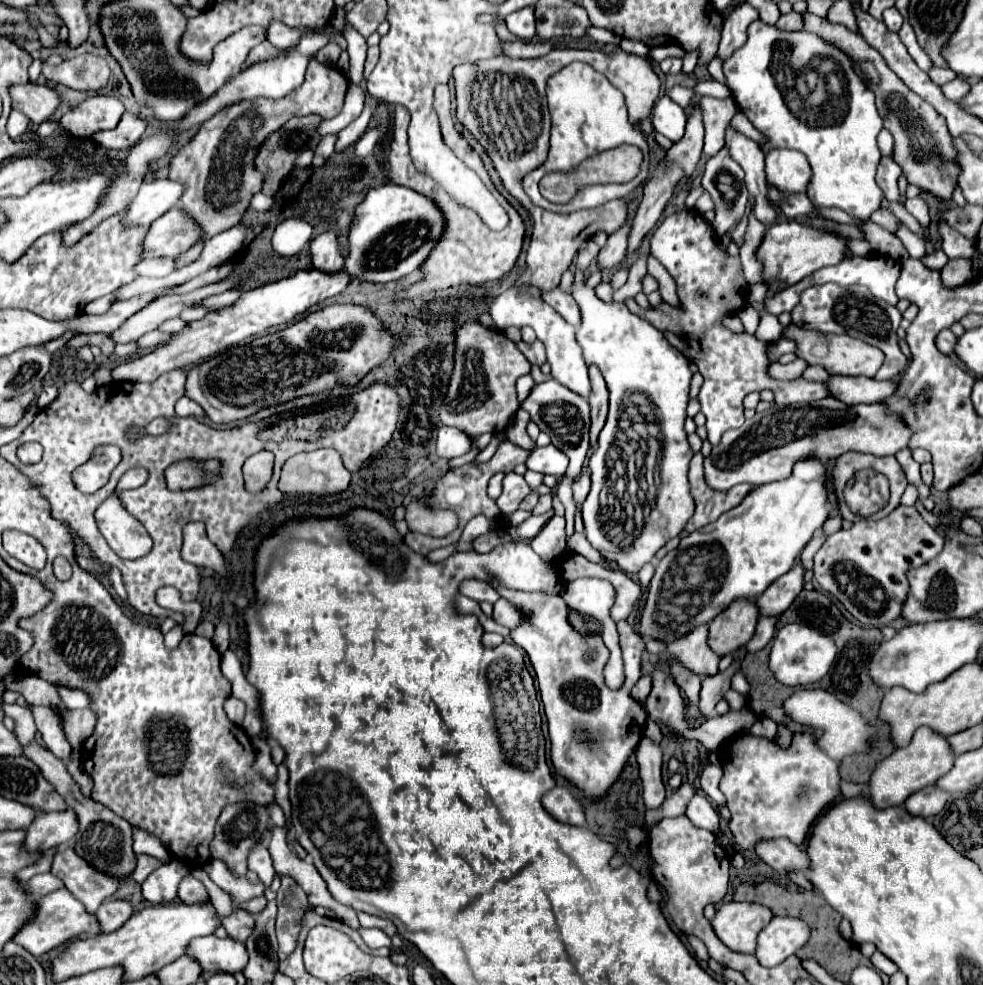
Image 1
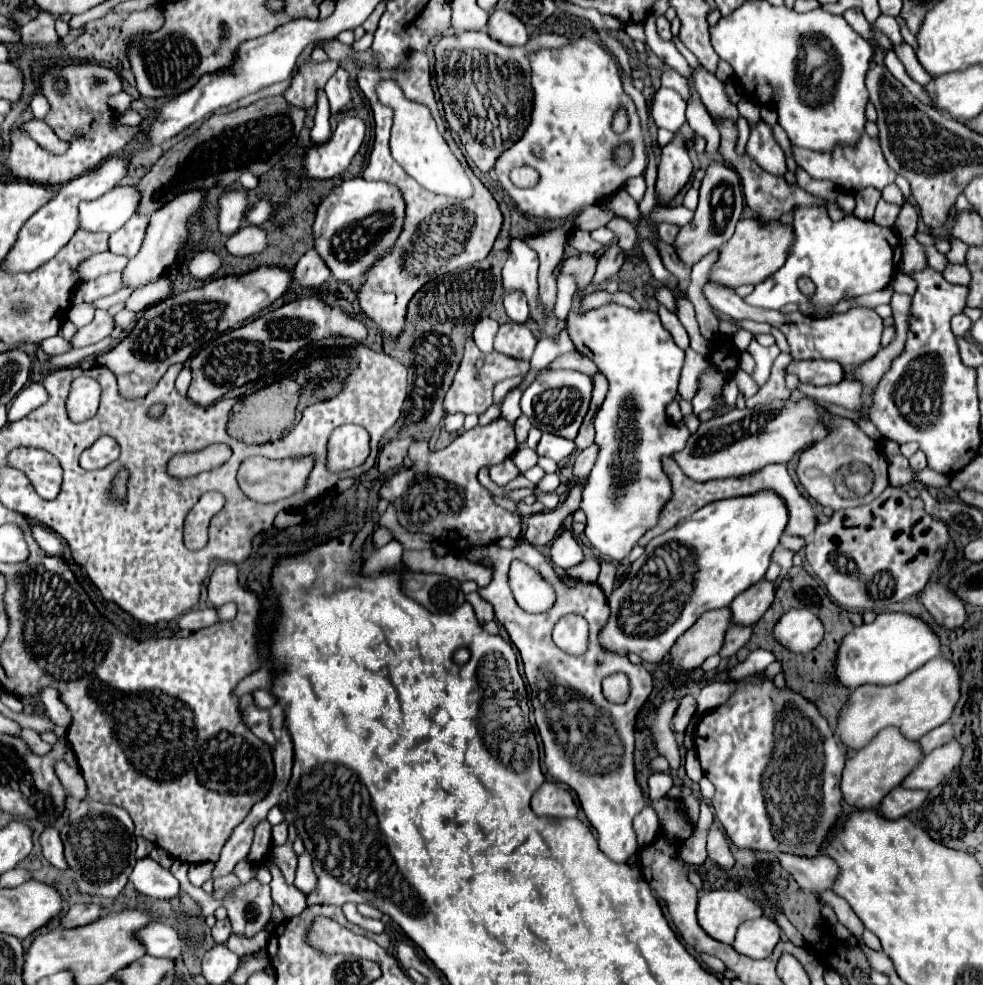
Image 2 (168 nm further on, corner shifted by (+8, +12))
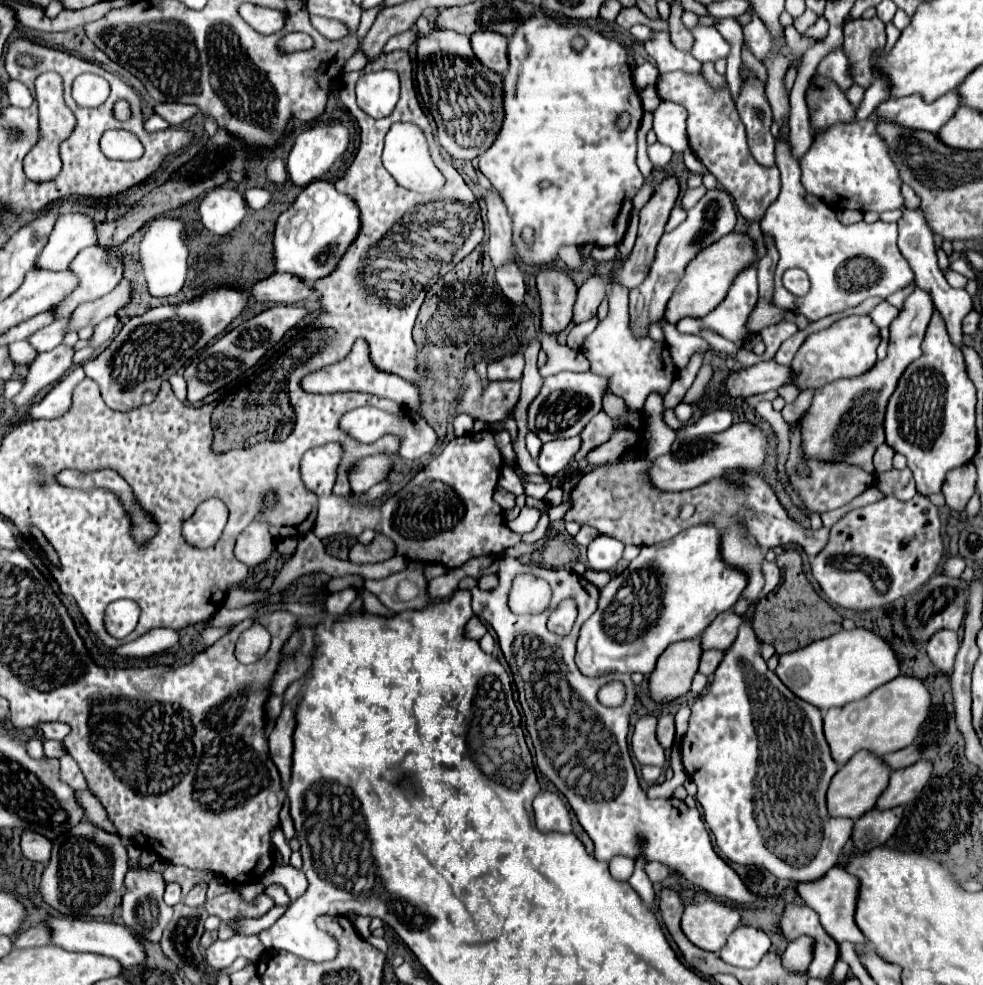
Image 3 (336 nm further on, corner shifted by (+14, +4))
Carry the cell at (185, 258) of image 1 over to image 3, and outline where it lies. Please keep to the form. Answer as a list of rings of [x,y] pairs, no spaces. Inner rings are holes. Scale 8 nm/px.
[[[72,316],[60,318],[60,320],[56,320],[54,324],[50,324],[48,328],[42,328],[42,330],[34,332],[34,334],[28,338],[28,342],[30,342],[38,352],[52,350],[52,348],[56,348],[58,344],[62,344],[70,322],[72,322]]]

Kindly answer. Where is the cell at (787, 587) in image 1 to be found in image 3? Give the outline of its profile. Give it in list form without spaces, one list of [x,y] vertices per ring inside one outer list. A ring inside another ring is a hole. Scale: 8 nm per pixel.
[[[732,610],[716,616],[716,620],[702,634],[702,648],[704,650],[710,650],[710,648],[728,650],[738,636],[740,624],[744,624],[744,616],[738,616]]]

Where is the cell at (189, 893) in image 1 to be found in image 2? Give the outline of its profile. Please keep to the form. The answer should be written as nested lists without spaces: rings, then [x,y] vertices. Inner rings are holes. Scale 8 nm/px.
[[[210,862],[190,864],[190,870],[188,870],[188,878],[190,878],[190,882],[192,882],[194,886],[202,886],[206,880],[210,880],[212,868],[214,868],[214,864],[210,864]]]

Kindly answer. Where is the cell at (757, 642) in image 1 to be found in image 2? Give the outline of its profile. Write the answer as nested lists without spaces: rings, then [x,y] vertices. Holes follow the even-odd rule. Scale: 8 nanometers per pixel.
[[[730,626],[728,632],[726,632],[726,638],[724,638],[724,646],[722,646],[722,650],[720,650],[720,656],[722,656],[722,658],[734,656],[734,654],[748,642],[748,638],[750,638],[750,628],[752,628],[752,626],[746,626],[746,628],[742,628],[742,626]]]

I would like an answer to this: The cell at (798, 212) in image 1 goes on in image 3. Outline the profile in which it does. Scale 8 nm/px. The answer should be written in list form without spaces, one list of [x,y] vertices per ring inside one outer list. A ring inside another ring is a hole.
[[[742,70],[742,76],[744,76],[744,84],[742,84],[742,92],[738,96],[738,102],[736,102],[736,108],[738,108],[738,114],[740,114],[740,120],[744,122],[746,126],[746,136],[748,136],[748,148],[750,148],[750,154],[754,156],[754,160],[760,164],[760,166],[766,166],[766,168],[772,168],[776,162],[774,162],[774,150],[776,150],[776,140],[774,136],[770,134],[770,124],[772,124],[772,110],[770,110],[770,104],[766,100],[766,94],[764,94],[764,86],[754,78],[754,76],[746,76],[744,70]]]

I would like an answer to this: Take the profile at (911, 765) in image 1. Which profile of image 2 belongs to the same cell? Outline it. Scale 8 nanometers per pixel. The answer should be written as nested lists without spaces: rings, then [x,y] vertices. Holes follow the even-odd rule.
[[[886,728],[878,732],[874,740],[870,740],[870,744],[866,744],[846,762],[846,768],[842,772],[842,782],[840,782],[844,800],[856,810],[876,808],[892,788],[900,786],[900,782],[908,776],[908,772],[918,764],[920,758],[922,752],[918,748],[918,742],[906,740],[896,732],[896,728]]]

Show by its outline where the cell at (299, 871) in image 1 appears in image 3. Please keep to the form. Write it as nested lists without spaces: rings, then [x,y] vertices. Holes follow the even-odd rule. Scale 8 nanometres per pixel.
[[[274,864],[274,866],[262,876],[262,884],[264,884],[264,886],[280,884],[292,900],[300,898],[300,896],[306,892],[306,886],[308,886],[304,872],[298,870],[298,868],[294,868],[294,866],[290,866],[290,864],[286,864],[286,866]]]

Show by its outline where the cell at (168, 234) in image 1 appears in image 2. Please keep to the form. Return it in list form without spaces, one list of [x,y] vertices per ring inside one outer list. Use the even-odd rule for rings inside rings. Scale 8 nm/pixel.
[[[132,216],[118,232],[110,234],[108,250],[118,256],[134,258],[140,250],[142,236],[146,232],[146,224],[148,224],[148,216]]]

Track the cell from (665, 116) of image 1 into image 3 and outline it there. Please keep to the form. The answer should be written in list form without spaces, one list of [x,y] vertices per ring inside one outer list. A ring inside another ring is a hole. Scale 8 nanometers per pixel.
[[[660,102],[654,112],[654,132],[660,144],[670,146],[674,152],[684,152],[688,148],[686,110],[674,102]]]

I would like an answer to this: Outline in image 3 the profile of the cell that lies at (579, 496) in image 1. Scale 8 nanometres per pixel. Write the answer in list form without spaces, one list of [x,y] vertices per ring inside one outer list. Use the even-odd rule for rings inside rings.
[[[620,430],[608,442],[600,444],[600,448],[594,448],[592,452],[588,452],[586,462],[588,462],[588,466],[600,466],[606,462],[614,462],[624,454],[624,450],[628,446],[634,446],[636,442],[638,442],[638,436],[634,432]]]

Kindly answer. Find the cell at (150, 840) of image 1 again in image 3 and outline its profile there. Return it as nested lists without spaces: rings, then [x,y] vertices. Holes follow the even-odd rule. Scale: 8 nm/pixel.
[[[140,868],[140,870],[130,870],[126,874],[126,890],[122,896],[122,904],[120,904],[120,914],[122,920],[128,928],[132,928],[138,936],[144,936],[152,942],[158,942],[162,936],[162,930],[166,928],[166,924],[172,918],[172,908],[168,904],[164,904],[162,894],[164,894],[164,878],[160,872],[150,872],[150,868]]]

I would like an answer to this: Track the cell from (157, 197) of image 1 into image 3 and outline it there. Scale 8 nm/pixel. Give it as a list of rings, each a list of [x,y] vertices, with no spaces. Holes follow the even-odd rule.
[[[72,212],[58,218],[48,244],[44,246],[38,268],[50,270],[64,270],[74,260],[74,256],[98,242],[96,220],[84,212]]]

